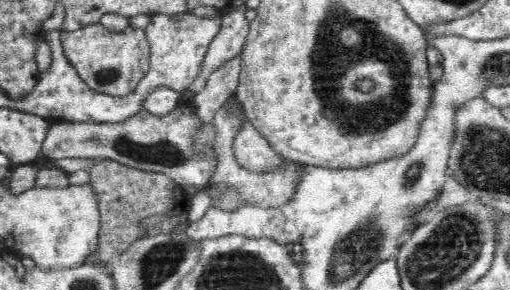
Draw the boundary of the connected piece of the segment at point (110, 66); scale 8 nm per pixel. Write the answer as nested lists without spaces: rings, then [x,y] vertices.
[[[100,22],[88,24],[76,31],[62,29],[60,37],[65,58],[77,69],[87,86],[111,96],[127,96],[133,92],[150,67],[150,48],[145,29],[129,25],[121,32],[111,32]]]

